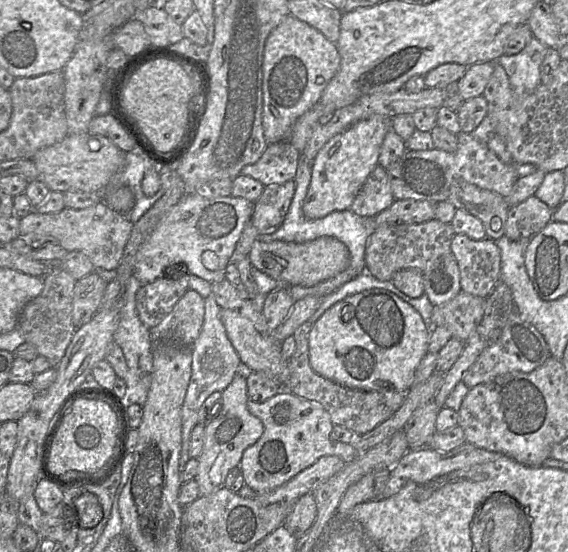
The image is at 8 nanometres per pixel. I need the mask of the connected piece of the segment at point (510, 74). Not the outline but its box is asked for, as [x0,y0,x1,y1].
[495,36,547,94]

